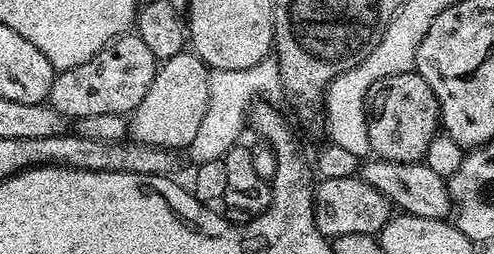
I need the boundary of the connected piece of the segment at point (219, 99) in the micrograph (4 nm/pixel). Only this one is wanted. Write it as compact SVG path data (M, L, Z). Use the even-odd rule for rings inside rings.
M274 56L265 58L261 63L245 71L225 71L217 69L209 79L209 107L205 119L201 119L201 128L189 147L192 162L209 163L226 157L227 152L236 148L239 132L248 124L249 110L260 99L275 99L283 92L279 78L279 63Z

